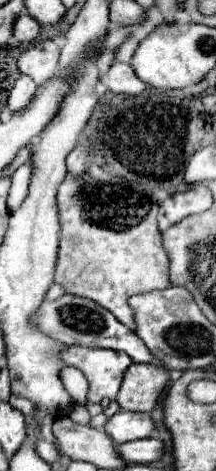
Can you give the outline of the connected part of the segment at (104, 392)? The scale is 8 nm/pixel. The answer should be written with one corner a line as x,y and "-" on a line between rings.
72,346
66,352
66,364
76,366
84,372
90,382
88,402
102,402
102,398
114,400
126,368
132,364
128,356
118,356
114,350
98,350
98,348
82,348

